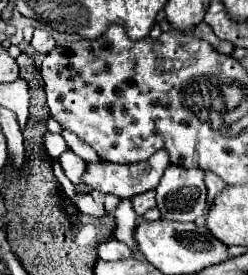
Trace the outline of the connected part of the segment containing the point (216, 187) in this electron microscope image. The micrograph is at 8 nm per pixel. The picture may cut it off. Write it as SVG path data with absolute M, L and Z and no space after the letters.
M207 173L205 183L207 183L207 189L209 189L207 207L211 207L211 205L213 205L213 201L215 201L215 197L217 197L217 195L227 187L227 185L225 185L225 181L221 181L221 177L217 177L215 173Z

